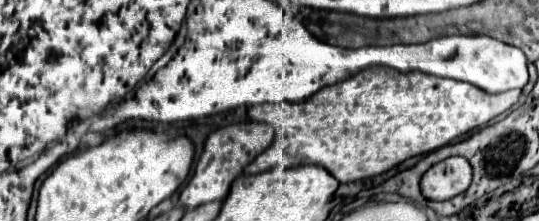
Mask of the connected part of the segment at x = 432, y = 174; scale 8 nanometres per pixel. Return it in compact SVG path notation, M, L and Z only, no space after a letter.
M448 157L432 165L420 181L420 191L426 199L446 201L470 187L472 167L464 157Z

